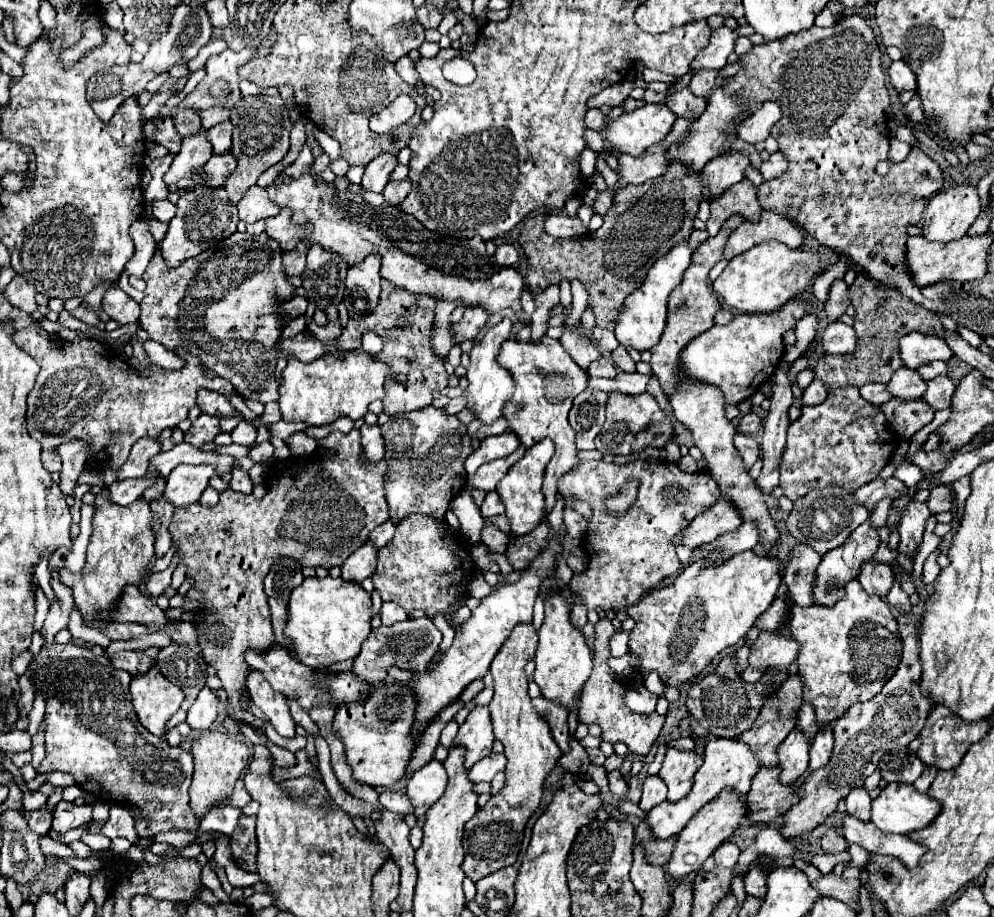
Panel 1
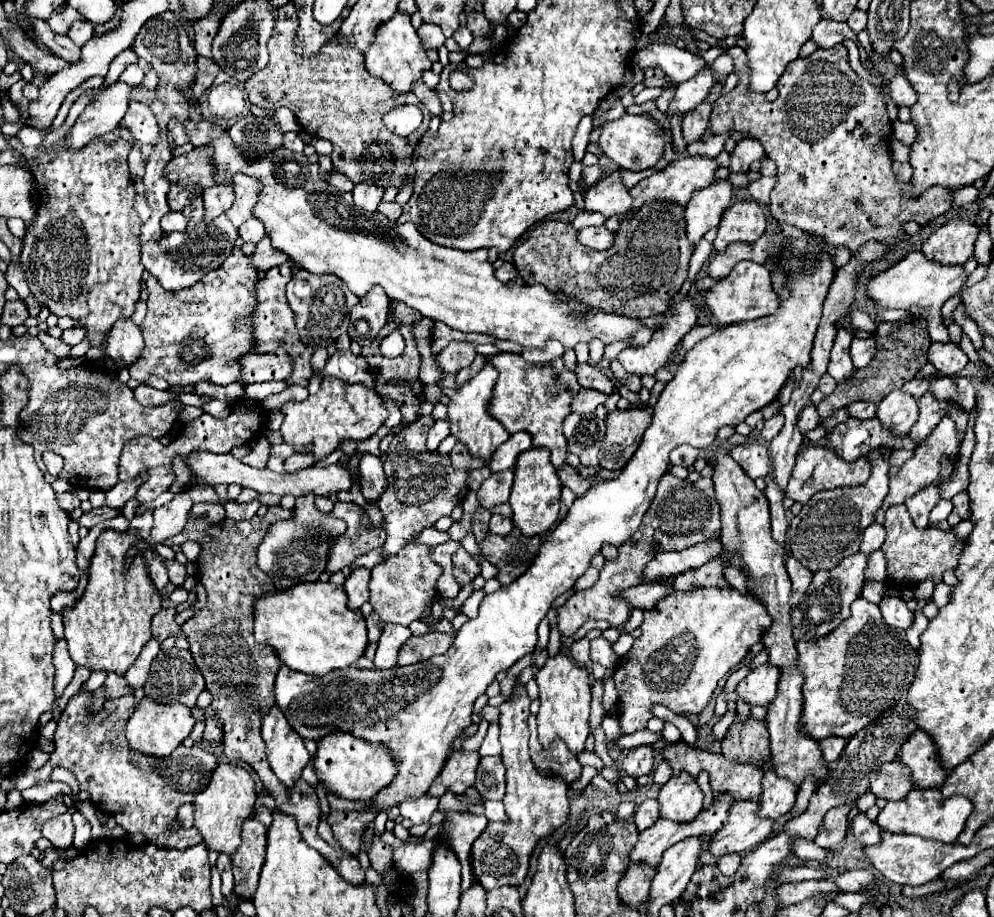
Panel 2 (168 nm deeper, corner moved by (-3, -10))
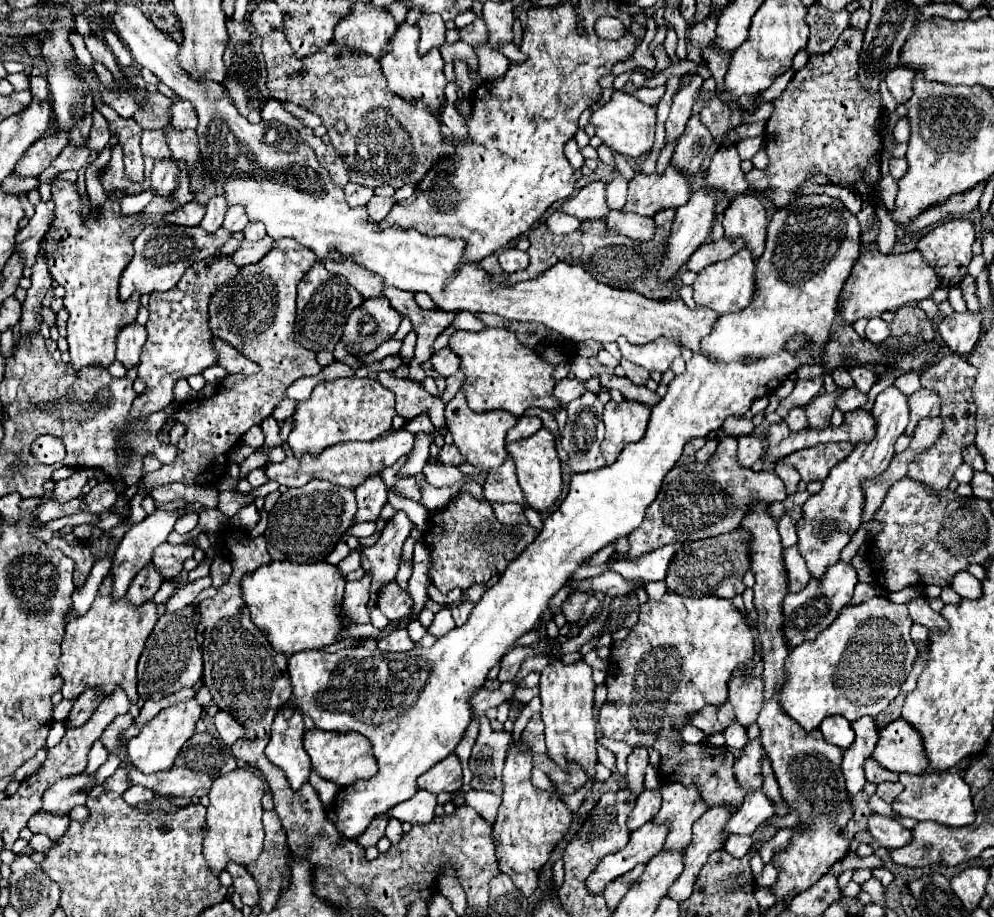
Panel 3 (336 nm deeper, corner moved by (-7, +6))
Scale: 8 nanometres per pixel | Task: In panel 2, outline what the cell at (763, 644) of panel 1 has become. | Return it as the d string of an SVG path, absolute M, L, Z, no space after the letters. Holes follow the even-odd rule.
M761 664L749 676L745 676L737 684L737 694L749 704L761 704L769 706L771 700L775 698L777 692L777 682L779 682L779 668L773 668L773 664Z

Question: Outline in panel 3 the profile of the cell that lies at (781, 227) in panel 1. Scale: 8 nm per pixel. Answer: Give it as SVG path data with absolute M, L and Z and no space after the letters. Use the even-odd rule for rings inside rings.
M727 238L723 240L717 240L717 242L707 242L707 244L701 244L689 258L687 262L687 270L691 272L701 272L705 266L709 264L715 264L715 262L721 262L721 260L727 260L735 254L735 244Z

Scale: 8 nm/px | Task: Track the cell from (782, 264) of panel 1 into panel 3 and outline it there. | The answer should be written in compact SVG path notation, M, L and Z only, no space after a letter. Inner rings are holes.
M747 248L739 250L735 256L731 256L725 262L715 262L707 268L703 268L703 272L697 274L695 282L693 282L693 298L697 302L697 306L705 306L715 310L717 314L729 314L729 312L739 312L743 310L751 298L753 298L753 290L755 290L755 260L751 258L751 252Z

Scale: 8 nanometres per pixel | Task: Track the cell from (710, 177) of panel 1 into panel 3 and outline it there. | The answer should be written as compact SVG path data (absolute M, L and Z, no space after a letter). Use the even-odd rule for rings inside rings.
M705 188L693 192L691 200L687 204L683 204L679 210L675 210L671 236L667 240L667 252L663 254L663 260L659 266L659 280L671 280L679 274L681 266L689 260L689 256L707 240L711 226L713 226L713 220L715 220L715 198Z

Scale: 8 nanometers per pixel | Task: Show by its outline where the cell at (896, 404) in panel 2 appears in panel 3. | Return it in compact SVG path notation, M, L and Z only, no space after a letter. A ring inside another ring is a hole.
M889 386L877 396L871 416L877 422L875 438L871 442L859 442L855 450L847 456L847 460L841 460L829 472L829 476L823 482L823 490L819 494L813 494L803 506L803 518L801 518L803 524L797 526L799 536L797 548L809 566L811 578L821 580L823 572L827 572L831 564L839 562L841 550L847 546L853 532L857 532L857 528L861 526L861 514L865 502L861 482L879 476L879 472L883 472L889 466L891 458L895 456L893 444L905 432L905 426L909 422L907 396L903 396L895 386Z

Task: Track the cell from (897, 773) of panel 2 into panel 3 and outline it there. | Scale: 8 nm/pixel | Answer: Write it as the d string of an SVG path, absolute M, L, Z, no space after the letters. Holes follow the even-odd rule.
M867 758L867 760L863 762L863 770L865 770L867 782L873 782L873 784L881 784L881 782L887 782L887 780L889 780L889 782L895 782L895 780L897 780L897 774L881 768L881 766L879 766L875 760L871 760L871 758Z

